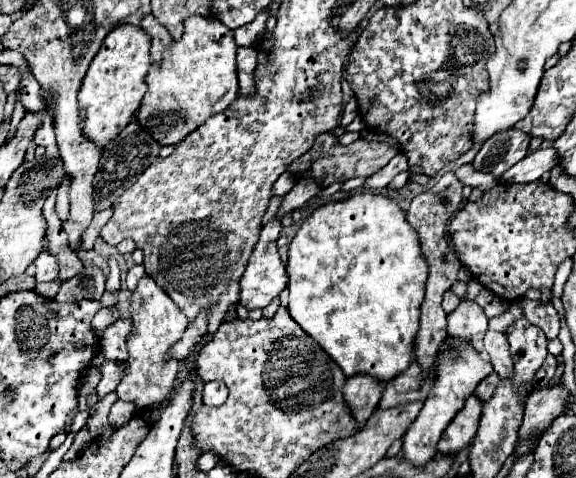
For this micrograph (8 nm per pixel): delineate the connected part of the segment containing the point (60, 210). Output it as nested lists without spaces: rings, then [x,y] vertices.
[[[66,178],[64,184],[60,186],[58,190],[58,204],[56,204],[56,214],[66,220],[68,218],[68,210],[70,210],[70,204],[68,204],[68,186],[70,186],[70,180]]]

